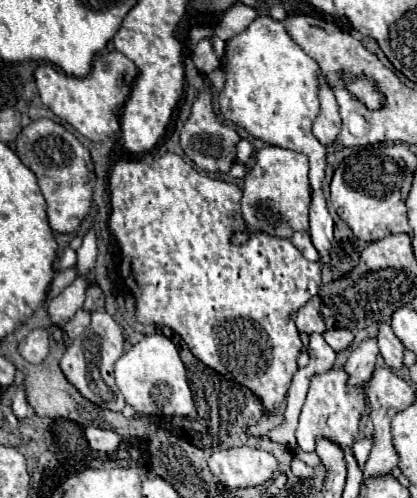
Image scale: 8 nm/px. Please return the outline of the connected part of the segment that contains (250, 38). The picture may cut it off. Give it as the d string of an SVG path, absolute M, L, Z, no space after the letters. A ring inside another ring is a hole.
M258 16L244 32L232 36L226 42L226 52L224 52L224 62L222 62L222 70L224 70L224 90L218 92L218 106L220 106L220 114L230 120L236 126L242 126L248 136L258 138L266 144L272 146L280 146L280 148L288 148L294 152L302 152L308 156L310 160L310 184L312 184L312 202L310 202L310 238L316 246L316 250L320 252L322 262L330 262L330 242L332 242L332 232L334 232L334 222L328 214L326 208L326 198L322 192L322 184L324 184L324 174L326 174L326 148L314 138L312 134L312 122L320 112L320 102L318 102L318 90L322 84L328 84L324 72L320 70L318 62L314 58L310 58L286 32L286 24L280 20L274 20L270 16Z

